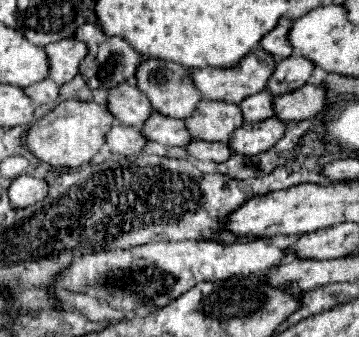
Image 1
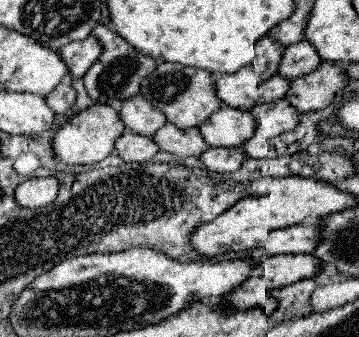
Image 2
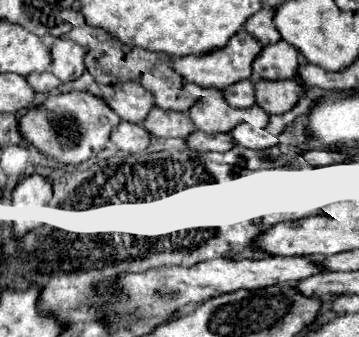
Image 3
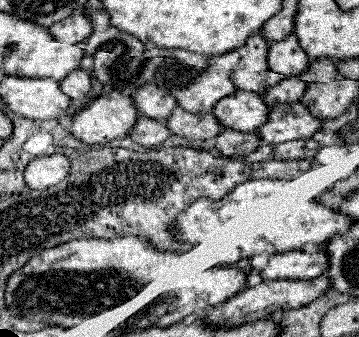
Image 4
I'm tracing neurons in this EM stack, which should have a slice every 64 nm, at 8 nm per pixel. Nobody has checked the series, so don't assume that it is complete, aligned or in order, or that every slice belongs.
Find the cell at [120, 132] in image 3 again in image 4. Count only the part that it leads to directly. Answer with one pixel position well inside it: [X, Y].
[147, 131]

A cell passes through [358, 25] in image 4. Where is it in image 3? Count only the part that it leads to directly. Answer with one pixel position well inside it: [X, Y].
[313, 24]

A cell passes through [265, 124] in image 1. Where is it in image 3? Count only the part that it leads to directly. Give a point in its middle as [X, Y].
[253, 135]

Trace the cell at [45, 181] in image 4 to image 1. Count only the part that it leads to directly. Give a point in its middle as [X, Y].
[25, 190]

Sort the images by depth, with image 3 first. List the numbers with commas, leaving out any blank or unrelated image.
3, 1, 2, 4

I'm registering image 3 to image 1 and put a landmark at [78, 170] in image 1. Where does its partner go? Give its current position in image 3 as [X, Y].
[87, 163]

